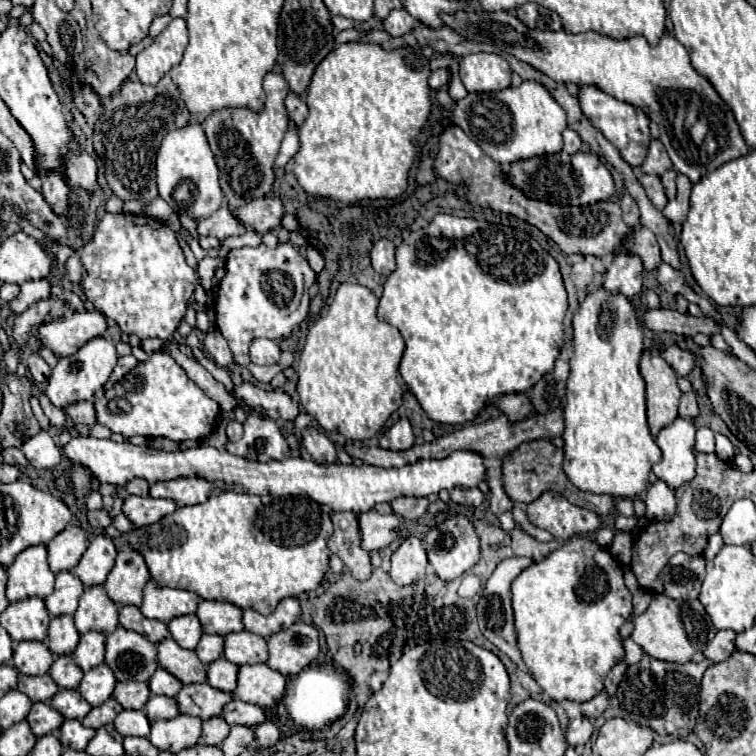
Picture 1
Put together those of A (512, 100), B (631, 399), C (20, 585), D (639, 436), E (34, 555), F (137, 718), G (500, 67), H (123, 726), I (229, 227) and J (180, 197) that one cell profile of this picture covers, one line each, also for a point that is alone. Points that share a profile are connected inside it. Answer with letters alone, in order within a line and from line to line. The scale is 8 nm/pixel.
A
B D
C E
F H
G
I
J

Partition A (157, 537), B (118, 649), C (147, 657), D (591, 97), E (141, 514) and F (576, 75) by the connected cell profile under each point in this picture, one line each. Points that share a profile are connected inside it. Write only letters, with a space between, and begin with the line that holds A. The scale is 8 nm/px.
A
B C
D
E
F

